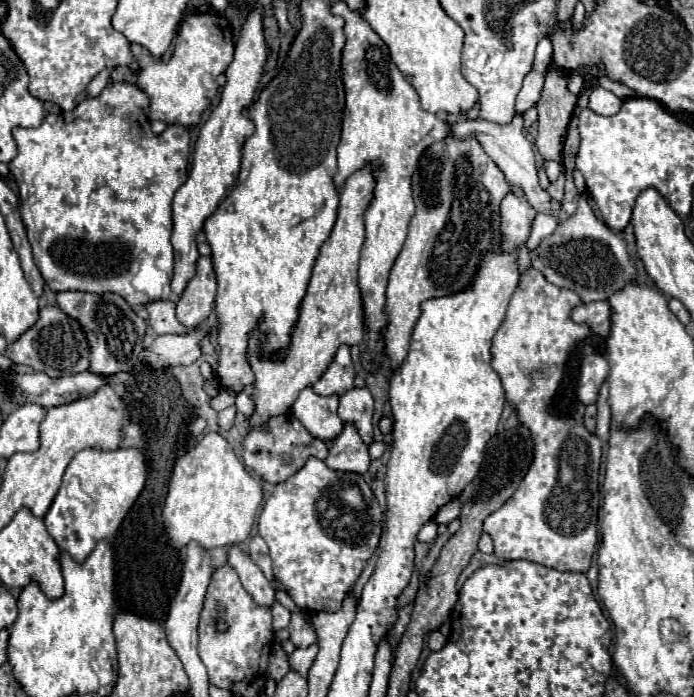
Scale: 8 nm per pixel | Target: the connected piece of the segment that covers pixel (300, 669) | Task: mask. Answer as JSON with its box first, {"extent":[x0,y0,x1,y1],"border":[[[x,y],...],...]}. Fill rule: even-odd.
{"extent":[289,643,319,677],"border":[[[315,643],[309,645],[307,649],[296,648],[289,656],[290,667],[300,675],[303,675],[303,677],[307,677],[307,671],[309,671],[309,667],[311,667],[313,661],[315,661],[317,651],[319,651],[319,647],[317,647]]]}

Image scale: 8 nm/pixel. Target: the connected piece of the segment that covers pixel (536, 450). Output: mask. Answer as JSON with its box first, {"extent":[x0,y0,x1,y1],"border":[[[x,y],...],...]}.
{"extent":[483,267,601,573],"border":[[[529,267],[521,277],[519,277],[519,285],[511,297],[511,303],[509,303],[509,309],[507,309],[507,317],[505,321],[501,323],[495,339],[493,339],[493,347],[491,347],[491,353],[493,353],[493,369],[497,371],[497,375],[501,377],[501,383],[503,383],[503,389],[505,389],[505,397],[509,401],[509,405],[515,409],[519,421],[529,429],[531,433],[531,439],[533,439],[533,461],[529,465],[529,471],[525,473],[523,481],[519,483],[517,491],[513,493],[513,497],[507,499],[507,503],[503,507],[499,507],[495,513],[487,515],[485,521],[483,521],[483,529],[493,537],[493,543],[495,543],[495,555],[499,559],[505,559],[505,561],[511,561],[511,559],[527,559],[527,561],[535,561],[535,563],[541,563],[541,565],[549,565],[553,569],[561,569],[561,571],[581,571],[581,573],[587,573],[587,569],[591,567],[591,559],[593,559],[593,553],[595,553],[595,547],[597,547],[597,509],[599,509],[599,465],[601,465],[601,441],[595,433],[589,433],[589,429],[583,425],[583,423],[577,423],[573,417],[561,417],[555,413],[551,401],[553,401],[553,395],[557,393],[559,389],[559,383],[563,379],[563,369],[565,369],[565,361],[567,357],[571,355],[571,351],[575,349],[577,341],[583,341],[591,329],[587,325],[581,325],[581,323],[575,323],[571,319],[571,311],[573,307],[581,305],[581,297],[571,291],[571,289],[565,289],[565,287],[557,287],[549,281],[545,281],[543,273],[535,267]]]}

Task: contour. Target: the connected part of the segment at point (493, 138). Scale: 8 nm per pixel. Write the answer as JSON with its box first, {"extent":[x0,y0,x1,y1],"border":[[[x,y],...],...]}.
{"extent":[465,115,561,217],"border":[[[515,115],[513,121],[509,125],[493,125],[489,121],[483,119],[473,119],[467,123],[469,129],[465,127],[465,137],[473,137],[481,141],[481,147],[485,149],[485,153],[497,163],[497,167],[503,171],[505,179],[511,185],[521,185],[521,189],[525,191],[527,201],[541,213],[549,213],[559,217],[561,213],[561,205],[539,185],[539,177],[537,177],[537,167],[535,167],[535,155],[531,149],[531,143],[523,137],[523,115]]]}

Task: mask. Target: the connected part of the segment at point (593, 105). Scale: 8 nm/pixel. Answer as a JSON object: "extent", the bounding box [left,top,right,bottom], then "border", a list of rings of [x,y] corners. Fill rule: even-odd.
{"extent":[589,87,623,115],"border":[[[595,87],[595,91],[589,97],[589,109],[593,109],[599,115],[615,115],[621,109],[621,105],[623,101],[611,91],[605,91],[603,87]]]}

